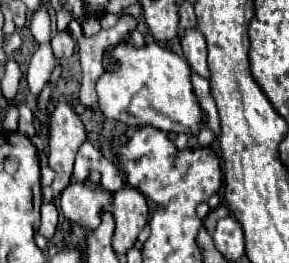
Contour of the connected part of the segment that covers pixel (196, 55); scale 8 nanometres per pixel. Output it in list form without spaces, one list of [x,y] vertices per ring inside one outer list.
[[[185,29],[181,33],[181,49],[183,57],[187,59],[189,67],[199,75],[199,77],[209,77],[209,67],[207,67],[207,47],[205,47],[205,37],[199,29]]]

